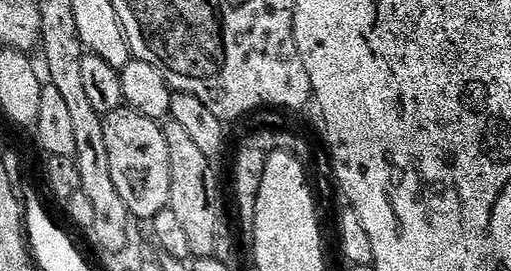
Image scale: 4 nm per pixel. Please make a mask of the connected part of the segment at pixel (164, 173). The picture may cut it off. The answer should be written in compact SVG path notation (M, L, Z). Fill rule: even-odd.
M123 105L102 120L105 144L108 145L109 168L112 182L120 193L120 198L135 220L153 221L156 213L170 206L172 173L170 154L163 124L136 113L131 107Z

